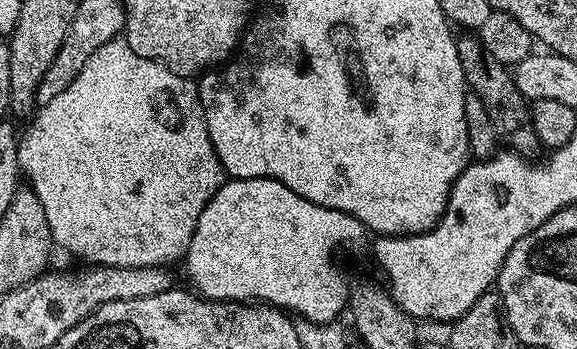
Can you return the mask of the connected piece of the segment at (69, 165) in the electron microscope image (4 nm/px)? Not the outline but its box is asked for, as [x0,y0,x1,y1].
[17,38,223,268]

